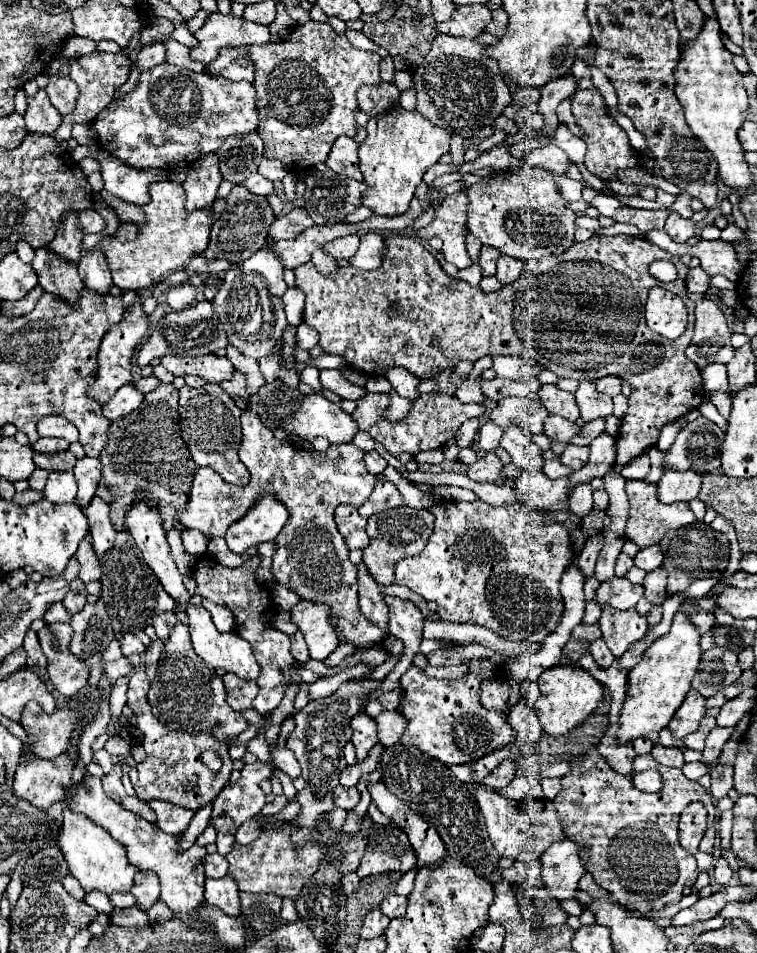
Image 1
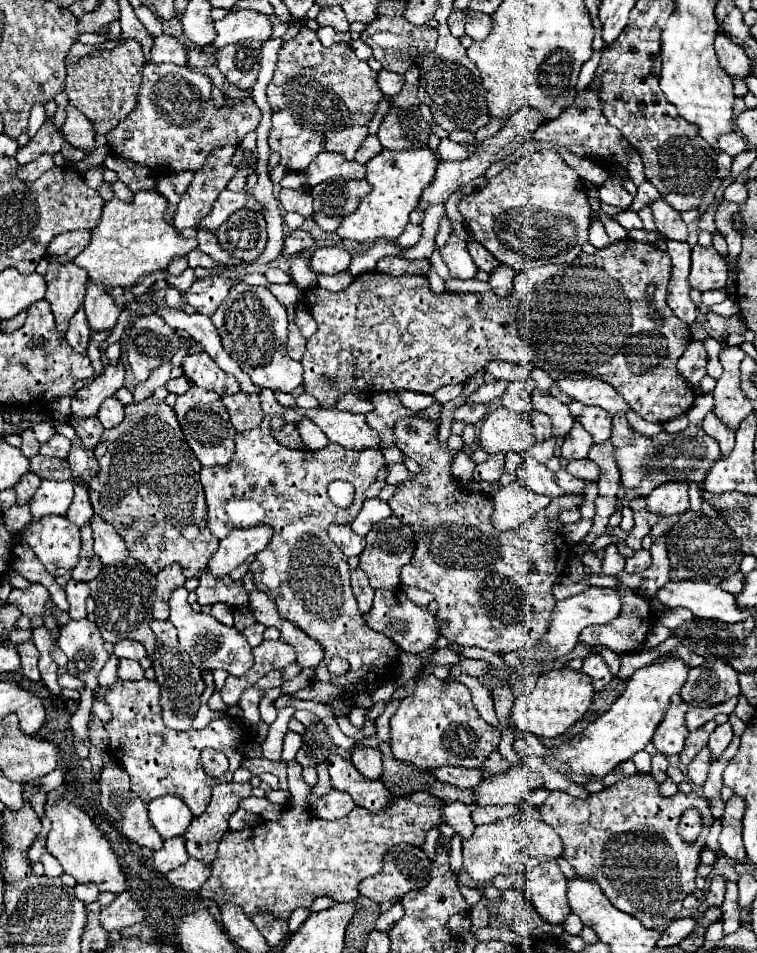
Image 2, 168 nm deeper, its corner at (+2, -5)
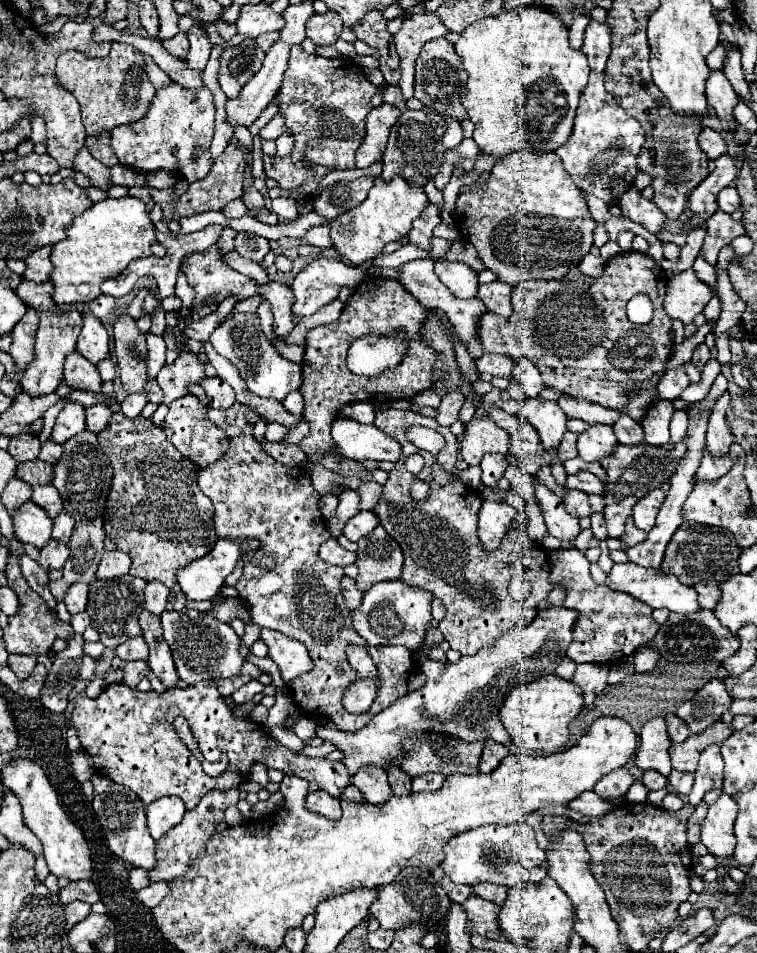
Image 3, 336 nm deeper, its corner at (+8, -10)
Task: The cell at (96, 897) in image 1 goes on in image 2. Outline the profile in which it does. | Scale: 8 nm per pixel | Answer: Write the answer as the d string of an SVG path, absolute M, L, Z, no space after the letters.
M78 884L76 888L74 888L74 894L76 894L76 898L78 900L82 900L84 904L92 904L92 902L96 902L98 900L98 888L94 886L94 884Z

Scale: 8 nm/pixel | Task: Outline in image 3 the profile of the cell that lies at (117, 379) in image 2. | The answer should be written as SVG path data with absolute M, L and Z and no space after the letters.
M66 403L62 407L62 411L56 417L56 423L52 427L52 435L50 439L54 443L64 443L70 437L74 437L76 433L84 431L84 405L80 403Z

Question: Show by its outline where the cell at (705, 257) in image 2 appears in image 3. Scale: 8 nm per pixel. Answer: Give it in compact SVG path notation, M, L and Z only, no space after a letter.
M688 269L668 279L664 311L670 319L678 319L684 325L688 325L698 313L702 313L702 309L712 297L712 289L706 283L702 283L692 269Z

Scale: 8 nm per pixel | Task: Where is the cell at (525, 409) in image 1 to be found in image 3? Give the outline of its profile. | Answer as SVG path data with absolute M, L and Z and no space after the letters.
M472 417L466 423L464 437L460 441L460 457L468 465L478 465L486 453L508 453L508 433L488 417Z

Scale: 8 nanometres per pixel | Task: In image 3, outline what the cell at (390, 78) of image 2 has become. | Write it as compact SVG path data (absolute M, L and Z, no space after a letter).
M390 85L390 87L386 89L386 93L384 93L384 101L390 103L390 105L394 105L394 107L398 107L400 111L406 109L406 99L402 97L402 91L400 91L398 85Z

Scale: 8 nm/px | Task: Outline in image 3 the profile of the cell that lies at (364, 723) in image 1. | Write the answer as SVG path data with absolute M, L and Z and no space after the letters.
M362 767L354 777L352 783L360 789L364 799L372 805L382 805L392 797L392 789L384 769L378 767Z

